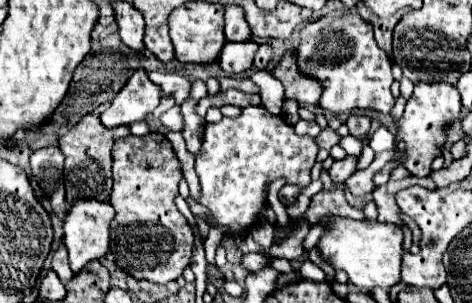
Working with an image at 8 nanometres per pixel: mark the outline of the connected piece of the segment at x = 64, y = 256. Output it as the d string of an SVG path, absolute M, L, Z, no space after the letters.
M60 242L60 246L58 246L58 250L54 252L54 256L52 256L52 268L54 268L54 272L58 274L58 278L66 284L70 278L72 278L72 270L70 270L70 266L68 266L68 252L66 252L66 246Z

